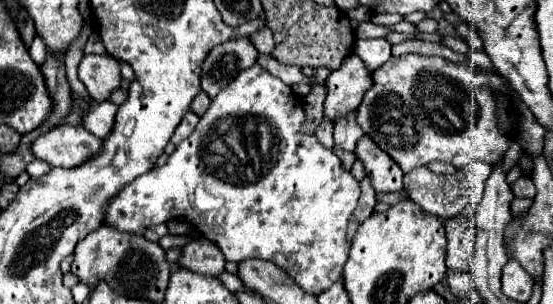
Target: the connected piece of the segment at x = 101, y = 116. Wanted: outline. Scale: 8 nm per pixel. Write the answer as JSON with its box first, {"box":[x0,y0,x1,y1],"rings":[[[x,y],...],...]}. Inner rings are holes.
{"box":[85,102,117,138],"rings":[[[101,102],[101,104],[91,104],[91,112],[85,118],[85,128],[99,136],[99,138],[107,138],[111,134],[111,128],[115,124],[115,112],[117,112],[117,104],[113,102]]]}

